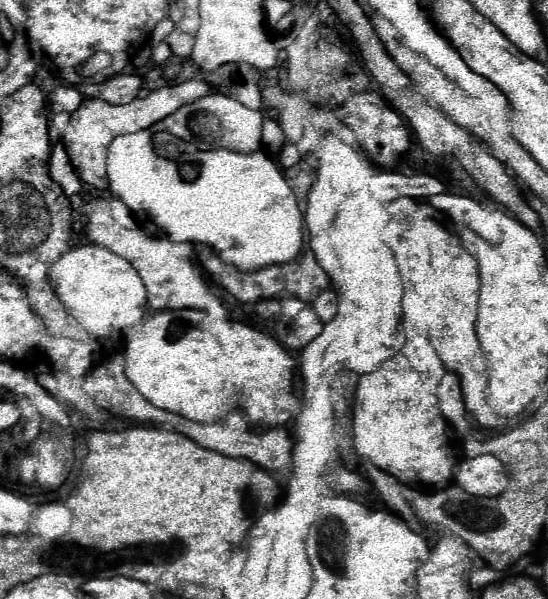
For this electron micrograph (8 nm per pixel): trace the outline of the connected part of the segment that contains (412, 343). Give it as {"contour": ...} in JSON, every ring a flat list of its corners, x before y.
{"contour":[[406,333,406,343,401,352,404,352,404,356,410,360,410,364,422,372,422,374,428,374,434,382,438,382,446,370,442,366,442,360,440,356,436,354,434,346,424,338,424,336,417,336,414,333]]}

